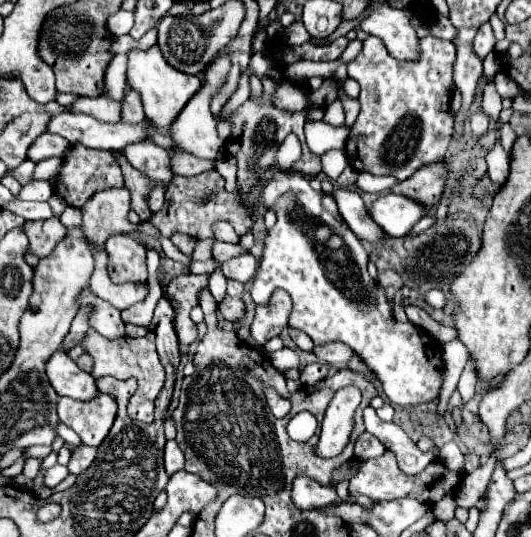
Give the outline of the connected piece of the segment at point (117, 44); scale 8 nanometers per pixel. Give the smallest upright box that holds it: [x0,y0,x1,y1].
[110,34,138,55]

